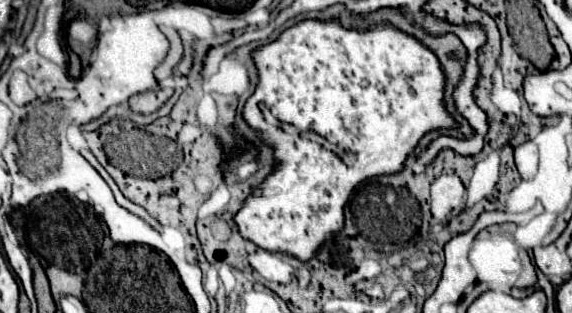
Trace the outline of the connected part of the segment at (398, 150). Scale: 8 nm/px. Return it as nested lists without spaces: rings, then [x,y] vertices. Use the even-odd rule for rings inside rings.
[[[307,19],[287,31],[283,31],[279,41],[273,41],[261,49],[257,49],[253,53],[255,63],[259,67],[259,85],[255,89],[255,93],[247,99],[245,109],[243,109],[243,117],[245,121],[253,127],[261,131],[261,137],[265,143],[275,147],[275,157],[279,161],[277,171],[273,171],[255,191],[255,195],[251,195],[245,205],[239,209],[239,213],[235,215],[235,223],[239,233],[253,241],[255,245],[267,249],[267,251],[281,251],[281,253],[291,253],[301,261],[307,261],[315,255],[315,251],[335,233],[339,233],[343,229],[343,207],[351,195],[351,191],[365,181],[367,177],[377,177],[377,175],[385,175],[385,173],[395,173],[403,169],[405,157],[415,149],[417,141],[433,129],[447,129],[447,127],[457,127],[457,123],[451,119],[451,115],[445,111],[443,107],[443,85],[445,85],[445,77],[443,71],[439,67],[439,59],[425,49],[417,39],[393,29],[391,25],[381,25],[373,31],[365,31],[365,33],[357,33],[357,31],[347,31],[341,27],[341,23],[337,21],[329,21],[329,23],[319,23],[313,19]]]

